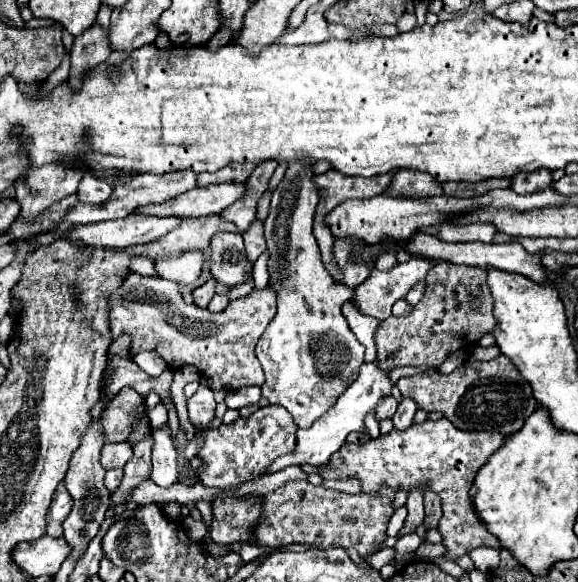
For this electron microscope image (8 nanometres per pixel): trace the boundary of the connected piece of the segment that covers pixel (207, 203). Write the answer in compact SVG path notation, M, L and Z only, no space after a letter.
M223 183L209 187L195 187L167 203L155 203L147 207L137 207L135 213L155 215L155 217L201 217L221 213L227 205L245 193L243 183Z

